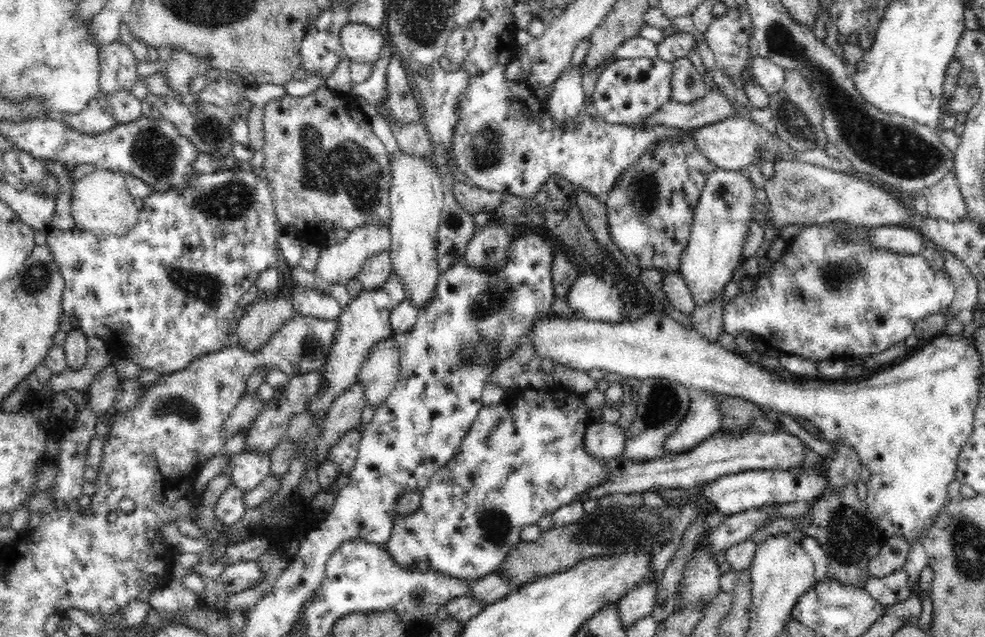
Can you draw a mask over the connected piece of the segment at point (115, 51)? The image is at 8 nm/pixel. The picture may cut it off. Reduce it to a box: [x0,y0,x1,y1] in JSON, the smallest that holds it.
[99,42,140,93]

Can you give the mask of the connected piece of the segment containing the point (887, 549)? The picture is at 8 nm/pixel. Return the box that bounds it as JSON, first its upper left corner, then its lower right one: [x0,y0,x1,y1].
[868,538,911,578]

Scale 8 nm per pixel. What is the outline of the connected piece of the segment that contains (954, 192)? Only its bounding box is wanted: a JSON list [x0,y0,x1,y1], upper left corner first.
[922,173,966,222]

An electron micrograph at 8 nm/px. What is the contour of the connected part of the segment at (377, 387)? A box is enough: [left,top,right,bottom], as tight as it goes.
[357,332,400,409]

